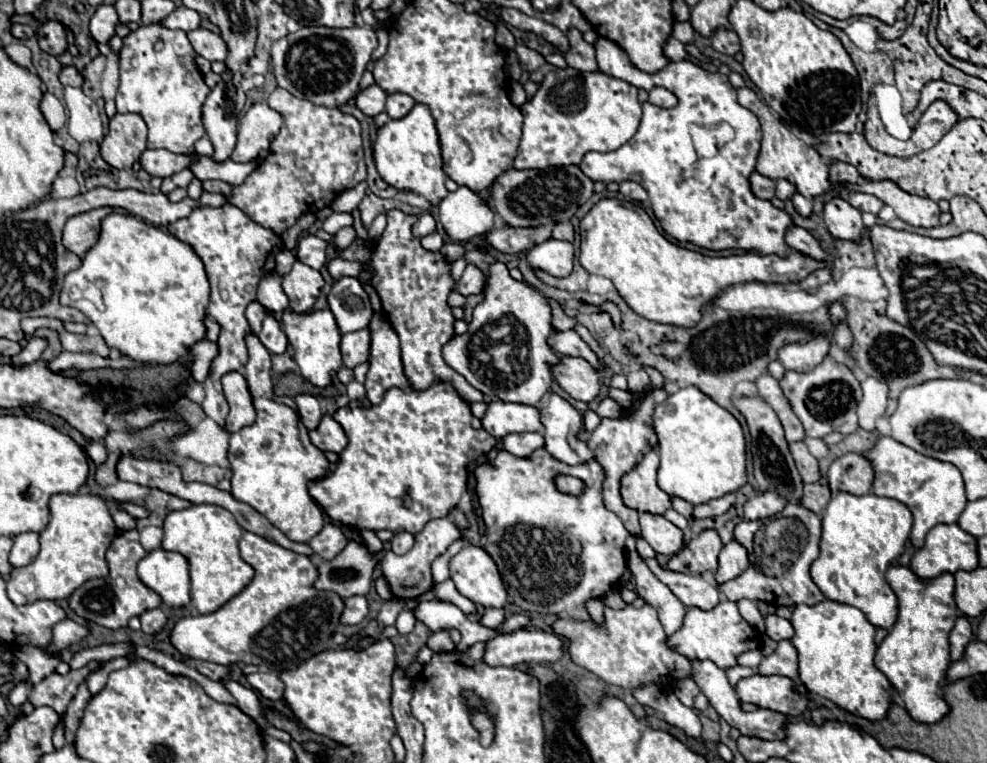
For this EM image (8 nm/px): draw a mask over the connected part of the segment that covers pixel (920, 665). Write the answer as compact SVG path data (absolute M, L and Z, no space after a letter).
M891 565L885 579L899 599L899 617L877 647L875 665L899 691L905 701L905 709L915 721L935 723L947 713L947 703L943 703L939 687L943 687L945 671L949 667L949 631L959 615L953 599L955 579L951 573L921 579L903 565Z

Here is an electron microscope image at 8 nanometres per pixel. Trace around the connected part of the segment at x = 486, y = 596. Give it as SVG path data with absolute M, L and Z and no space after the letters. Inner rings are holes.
M465 545L449 561L451 579L457 591L475 605L505 607L507 591L491 555L479 545Z

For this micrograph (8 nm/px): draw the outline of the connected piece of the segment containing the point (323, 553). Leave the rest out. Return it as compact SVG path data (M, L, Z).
M327 523L321 533L317 533L311 541L309 541L311 549L321 557L321 559L335 559L335 555L339 555L339 551L343 551L343 547L347 545L347 537L343 535L343 531L333 525Z

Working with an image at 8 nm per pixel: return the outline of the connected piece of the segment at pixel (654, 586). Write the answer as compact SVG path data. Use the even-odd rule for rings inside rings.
M627 551L627 565L635 577L637 593L657 609L659 621L665 627L667 635L673 635L681 629L683 617L687 613L685 605L671 593L667 585L663 585L655 575L651 575L649 567L643 563L643 559L637 555L637 551Z

